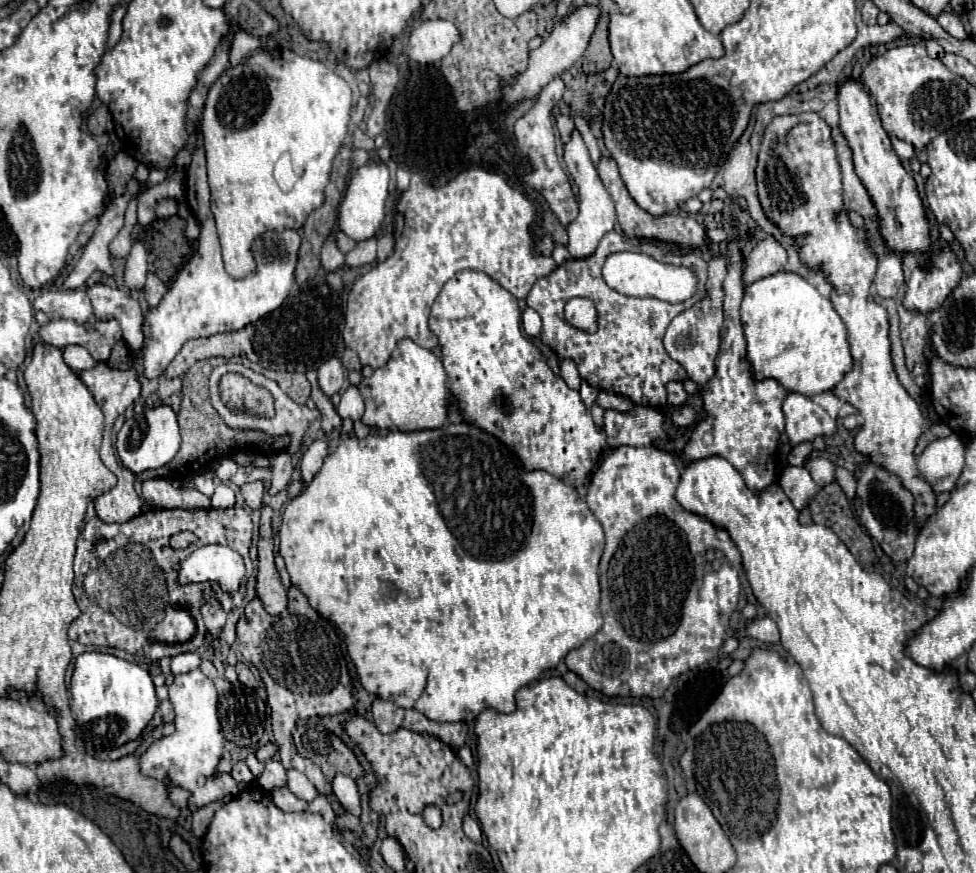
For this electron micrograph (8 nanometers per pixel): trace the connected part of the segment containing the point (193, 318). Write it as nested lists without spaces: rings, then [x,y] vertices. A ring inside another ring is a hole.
[[[202,146],[194,150],[192,164],[188,168],[186,188],[188,188],[186,200],[200,222],[198,250],[188,260],[188,264],[180,270],[172,288],[166,292],[164,300],[160,302],[160,306],[156,306],[150,312],[148,322],[144,322],[146,378],[158,378],[188,340],[198,336],[214,336],[222,332],[236,332],[248,324],[254,324],[262,316],[270,314],[270,310],[276,310],[278,306],[282,306],[292,286],[296,284],[294,272],[298,264],[300,234],[290,228],[268,230],[266,234],[260,234],[252,242],[252,254],[256,262],[254,274],[248,274],[246,278],[230,278],[230,274],[226,274],[214,216],[210,212],[210,188],[206,182],[206,154]]]

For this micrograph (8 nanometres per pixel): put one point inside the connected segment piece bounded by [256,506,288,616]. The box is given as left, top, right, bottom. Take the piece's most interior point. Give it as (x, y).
(270, 590)

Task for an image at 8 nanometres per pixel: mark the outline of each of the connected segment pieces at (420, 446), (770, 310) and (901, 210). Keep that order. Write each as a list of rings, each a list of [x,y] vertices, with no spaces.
[[[460,422],[460,424],[448,424],[436,430],[420,430],[420,432],[390,432],[386,436],[378,436],[378,434],[368,434],[366,438],[346,438],[340,442],[340,446],[330,452],[324,458],[324,466],[322,470],[316,474],[316,478],[310,482],[310,486],[306,486],[302,490],[300,496],[296,496],[294,500],[288,502],[284,516],[282,516],[282,528],[280,528],[280,556],[286,562],[288,574],[292,578],[292,584],[298,586],[302,590],[302,594],[308,596],[310,606],[314,610],[318,610],[318,614],[322,614],[322,618],[330,620],[332,624],[338,626],[338,630],[344,634],[346,646],[348,646],[348,654],[356,666],[356,672],[360,676],[362,686],[388,702],[396,702],[396,706],[402,708],[414,708],[418,712],[422,712],[426,718],[436,720],[436,722],[472,722],[484,708],[494,708],[498,712],[514,712],[516,704],[514,704],[514,692],[534,680],[540,678],[542,672],[556,668],[560,660],[566,658],[566,654],[570,650],[576,650],[578,646],[582,646],[586,640],[590,640],[600,628],[602,628],[602,614],[600,614],[600,584],[598,584],[598,564],[602,558],[602,550],[604,550],[604,530],[600,526],[600,522],[596,520],[596,516],[590,512],[590,508],[586,506],[586,502],[580,498],[580,494],[576,492],[576,488],[566,486],[562,480],[550,476],[544,470],[532,470],[526,472],[520,458],[506,446],[502,444],[496,436],[484,432],[482,428],[468,424],[468,422]]]
[[[776,272],[772,276],[748,284],[740,306],[740,316],[744,324],[746,342],[748,342],[746,358],[752,364],[752,374],[756,378],[774,378],[788,392],[812,396],[812,394],[822,394],[826,390],[832,390],[854,366],[848,332],[842,318],[834,310],[832,302],[826,296],[822,296],[816,290],[816,286],[806,282],[800,274]]]
[[[848,78],[838,90],[838,108],[840,108],[840,130],[852,148],[856,174],[864,182],[878,210],[880,232],[888,248],[902,254],[922,252],[926,260],[928,246],[930,246],[930,234],[928,234],[930,230],[928,230],[928,220],[924,216],[924,206],[916,192],[914,178],[900,164],[900,158],[896,156],[890,144],[890,138],[886,130],[882,128],[882,122],[880,122],[880,116],[872,102],[870,92],[862,86],[862,82]]]

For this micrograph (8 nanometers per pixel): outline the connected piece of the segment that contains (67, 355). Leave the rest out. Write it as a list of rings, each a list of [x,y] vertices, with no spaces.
[[[66,346],[64,348],[64,360],[66,364],[74,370],[74,372],[82,372],[82,370],[92,370],[98,362],[88,354],[86,348],[82,346]]]

